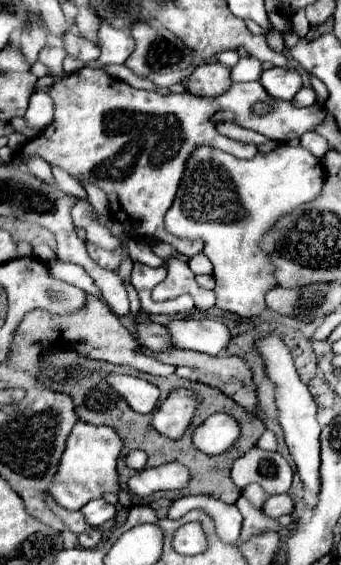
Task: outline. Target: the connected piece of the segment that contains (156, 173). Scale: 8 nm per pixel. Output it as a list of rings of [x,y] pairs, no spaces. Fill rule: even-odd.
[[[89,65],[57,79],[47,93],[55,103],[55,117],[37,137],[23,145],[21,165],[23,159],[39,155],[49,165],[67,171],[77,179],[77,183],[91,181],[105,191],[111,217],[125,225],[129,237],[139,235],[165,241],[185,257],[201,253],[203,243],[165,233],[163,217],[175,199],[185,161],[191,151],[197,145],[207,143],[243,159],[257,155],[255,145],[221,137],[215,129],[217,123],[233,121],[241,127],[261,127],[267,129],[267,137],[285,143],[313,131],[313,127],[325,117],[325,109],[317,103],[297,109],[289,101],[269,97],[259,81],[233,83],[229,91],[217,97],[197,97],[189,91],[163,97],[155,91],[133,89],[125,81],[111,77],[105,69]],[[259,101],[269,103],[269,111],[265,115],[253,113],[253,105]]]

